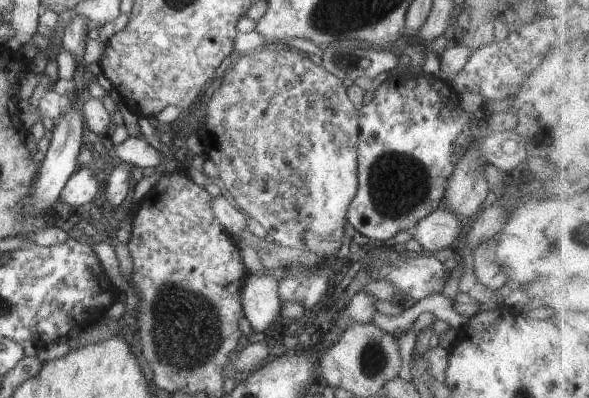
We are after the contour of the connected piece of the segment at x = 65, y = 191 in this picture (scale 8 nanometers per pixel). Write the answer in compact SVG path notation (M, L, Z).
M94 166L78 168L61 190L59 206L69 212L80 213L87 202L92 202L101 185L96 179L95 171Z

